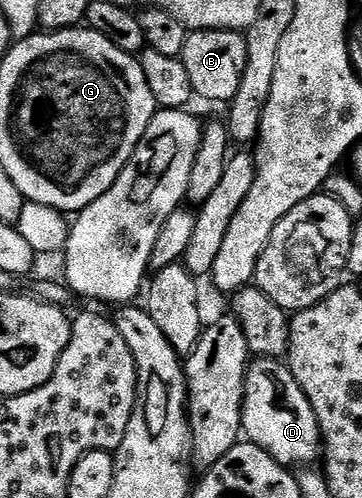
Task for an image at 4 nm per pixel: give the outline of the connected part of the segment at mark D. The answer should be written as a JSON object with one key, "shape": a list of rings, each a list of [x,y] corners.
{"shape":[[[259,357],[251,360],[246,370],[246,390],[242,393],[242,433],[251,445],[258,445],[272,459],[287,467],[306,467],[310,461],[319,460],[320,434],[318,420],[312,411],[312,403],[304,395],[300,383],[290,374],[289,368],[281,360],[272,357]]]}

